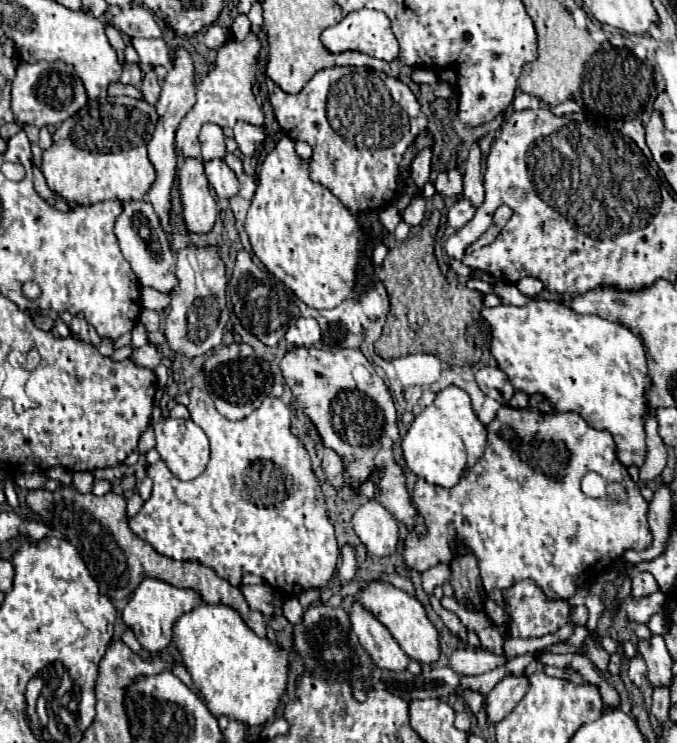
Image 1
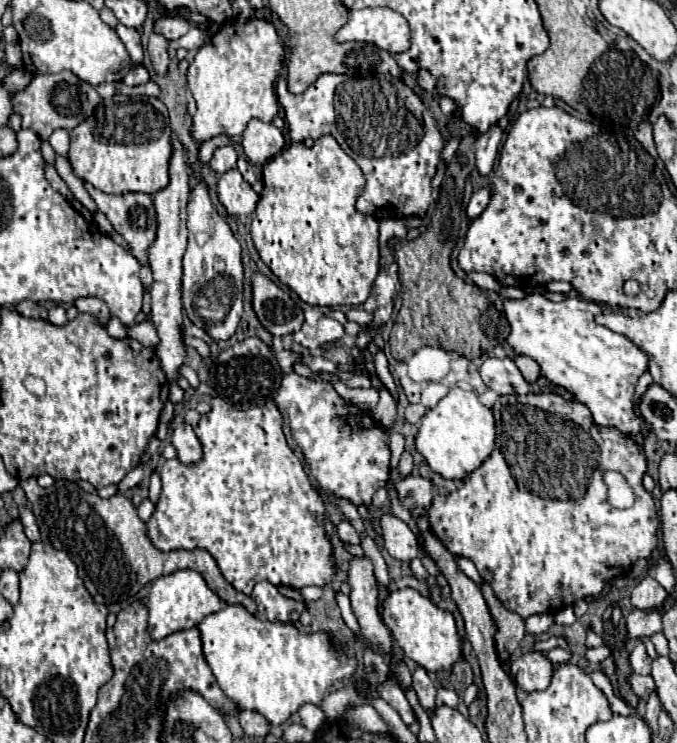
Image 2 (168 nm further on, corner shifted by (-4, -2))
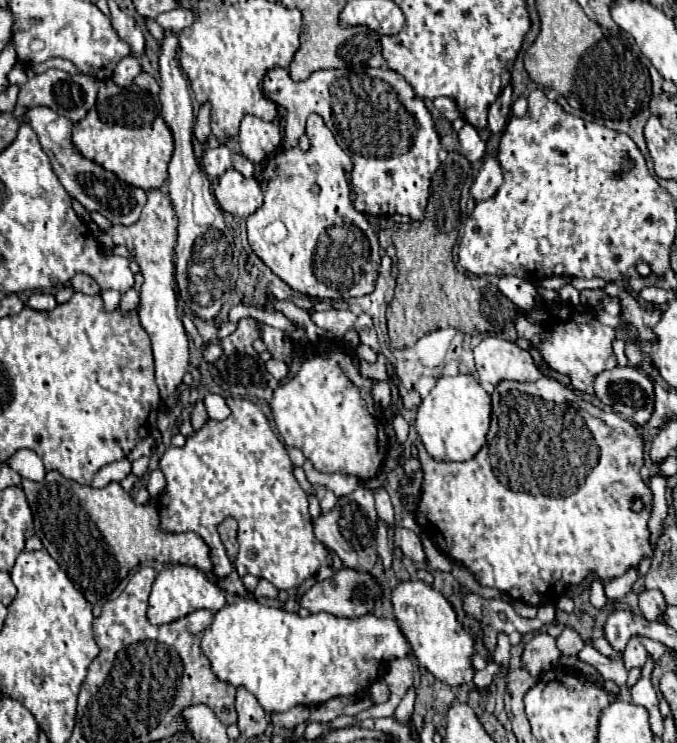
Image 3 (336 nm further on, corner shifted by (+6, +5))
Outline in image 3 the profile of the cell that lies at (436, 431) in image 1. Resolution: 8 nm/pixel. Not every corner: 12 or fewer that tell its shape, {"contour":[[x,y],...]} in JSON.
{"contour":[[440,376],[414,426],[430,456],[464,462],[484,446],[490,394]]}

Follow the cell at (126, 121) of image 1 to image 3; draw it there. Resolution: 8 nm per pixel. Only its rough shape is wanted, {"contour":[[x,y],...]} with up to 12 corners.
{"contour":[[100,82],[76,150],[142,190],[172,158],[156,94]]}

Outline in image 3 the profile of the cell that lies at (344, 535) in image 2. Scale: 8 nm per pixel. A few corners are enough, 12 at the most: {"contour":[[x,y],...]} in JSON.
{"contour":[[318,486],[320,506],[324,512],[334,508],[336,496],[330,488]]}

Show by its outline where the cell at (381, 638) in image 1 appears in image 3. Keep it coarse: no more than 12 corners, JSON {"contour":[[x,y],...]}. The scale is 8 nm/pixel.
{"contour":[[360,486],[314,522],[346,568],[376,564],[374,496]]}

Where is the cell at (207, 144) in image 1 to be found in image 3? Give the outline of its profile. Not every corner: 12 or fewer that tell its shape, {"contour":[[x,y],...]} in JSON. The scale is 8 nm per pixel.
{"contour":[[210,146],[204,168],[210,178],[220,178],[232,168],[226,146]]}

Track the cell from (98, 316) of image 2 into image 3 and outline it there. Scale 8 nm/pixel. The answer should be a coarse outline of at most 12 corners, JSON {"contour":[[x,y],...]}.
{"contour":[[76,274],[70,280],[76,292],[98,294],[100,286],[88,274]]}

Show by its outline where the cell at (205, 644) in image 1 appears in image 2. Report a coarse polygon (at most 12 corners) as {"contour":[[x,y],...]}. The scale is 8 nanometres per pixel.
{"contour":[[226,605],[198,623],[240,711],[284,723],[350,677],[326,633]]}

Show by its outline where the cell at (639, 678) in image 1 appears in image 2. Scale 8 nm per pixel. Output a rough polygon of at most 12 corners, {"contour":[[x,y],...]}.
{"contour":[[642,643],[630,653],[632,671],[650,675],[650,657]]}

